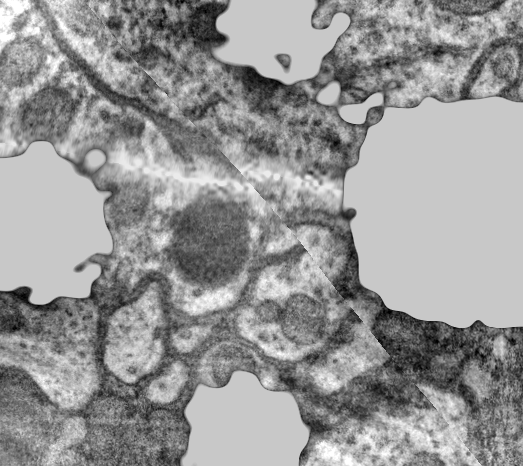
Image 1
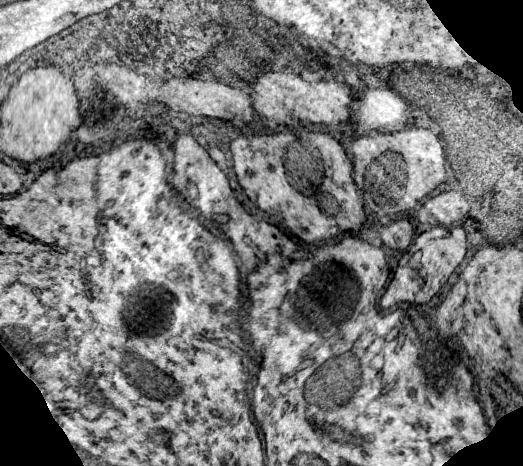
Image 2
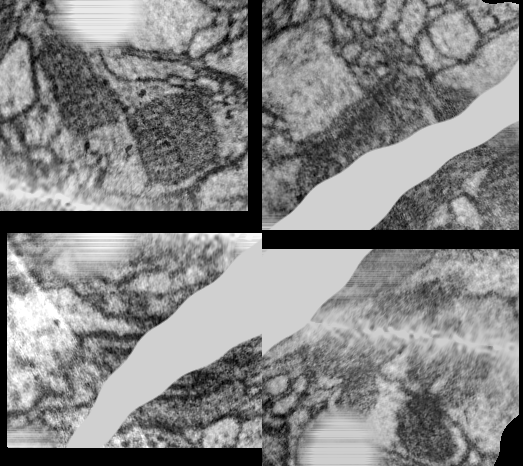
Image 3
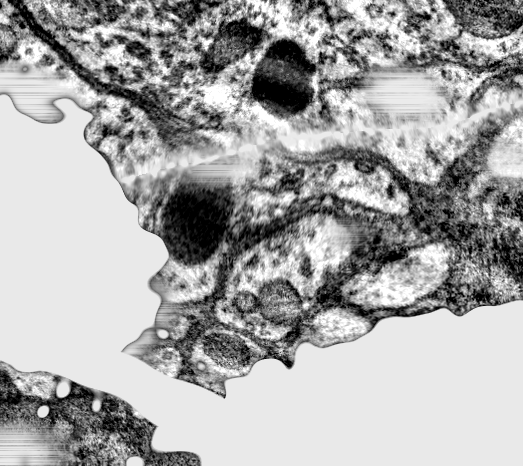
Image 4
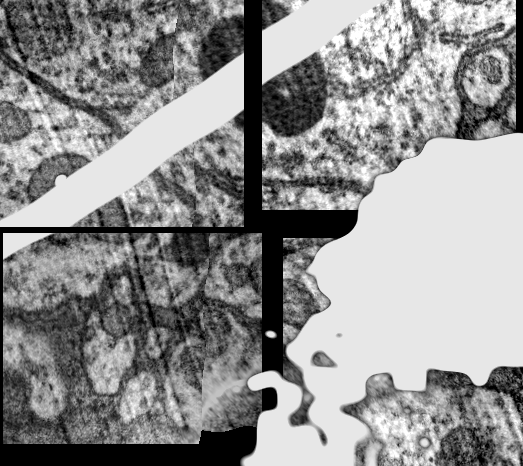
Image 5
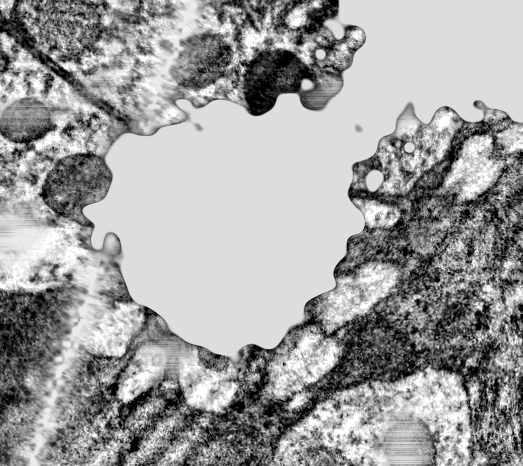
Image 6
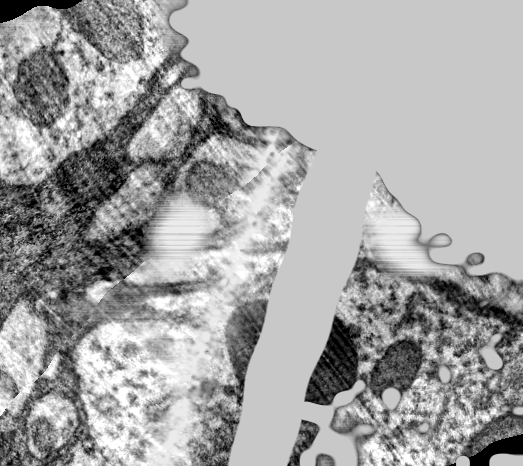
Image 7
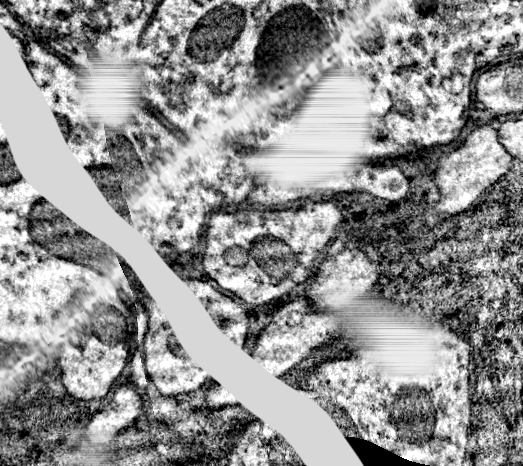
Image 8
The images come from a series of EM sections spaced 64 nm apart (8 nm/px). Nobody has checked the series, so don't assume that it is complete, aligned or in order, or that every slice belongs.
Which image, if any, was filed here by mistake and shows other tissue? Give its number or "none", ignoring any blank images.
3

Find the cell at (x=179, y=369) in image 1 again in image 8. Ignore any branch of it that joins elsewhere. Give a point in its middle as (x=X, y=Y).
(x=117, y=416)

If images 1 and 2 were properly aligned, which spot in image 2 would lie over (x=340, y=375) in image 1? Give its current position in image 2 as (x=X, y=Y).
(x=311, y=91)

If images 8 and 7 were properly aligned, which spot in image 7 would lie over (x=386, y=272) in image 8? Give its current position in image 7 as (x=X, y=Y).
(x=97, y=216)

